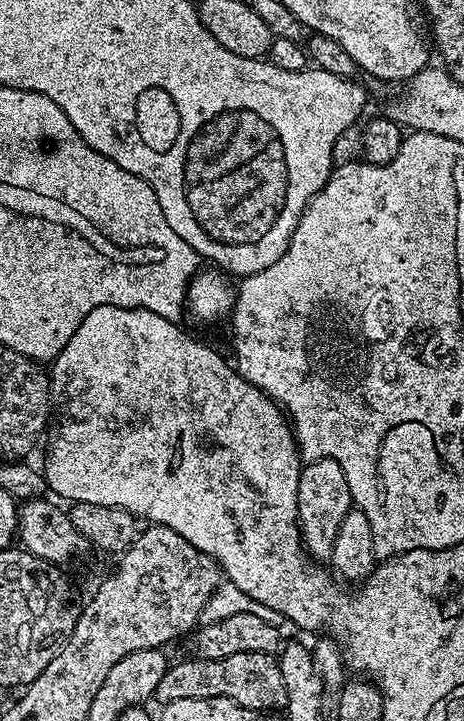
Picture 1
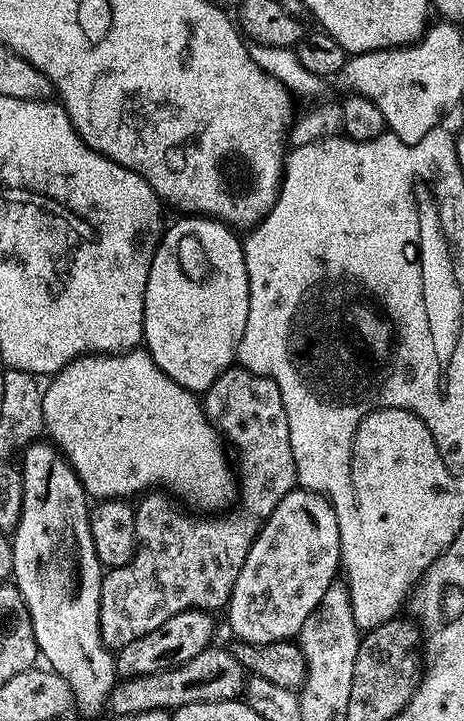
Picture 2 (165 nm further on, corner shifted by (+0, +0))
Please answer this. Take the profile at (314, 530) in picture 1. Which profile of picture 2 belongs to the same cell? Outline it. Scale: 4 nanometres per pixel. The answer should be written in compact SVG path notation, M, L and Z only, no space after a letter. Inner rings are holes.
M298 486L286 494L278 506L274 506L274 514L270 514L250 546L246 562L242 562L238 582L234 582L234 590L226 605L228 624L237 636L235 639L245 644L269 644L299 637L306 618L314 614L318 602L322 602L322 594L326 594L328 587L337 579L336 571L340 572L341 568L340 523L334 514L334 506L321 492Z

